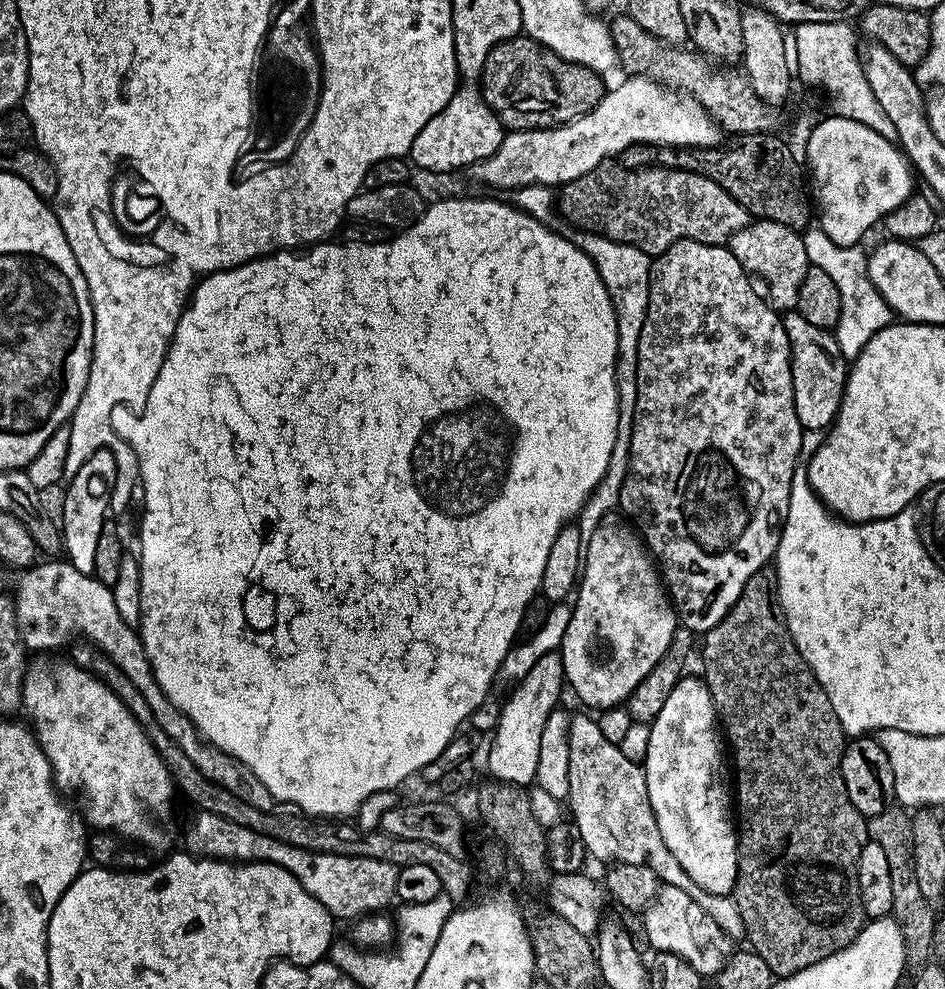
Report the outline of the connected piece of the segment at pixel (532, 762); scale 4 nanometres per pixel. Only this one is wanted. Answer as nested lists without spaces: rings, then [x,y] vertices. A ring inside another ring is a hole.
[[[559,651],[542,654],[538,662],[530,667],[527,673],[512,689],[512,697],[500,708],[500,716],[496,719],[496,727],[491,733],[492,749],[488,752],[488,776],[499,780],[502,784],[519,784],[528,786],[535,781],[538,770],[538,746],[542,743],[542,726],[546,726],[546,718],[550,713],[557,711],[560,700],[560,691],[565,691],[564,663]]]

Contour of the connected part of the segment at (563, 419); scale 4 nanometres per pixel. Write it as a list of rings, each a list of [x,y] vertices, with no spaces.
[[[456,196],[456,197],[454,197],[454,198],[453,198],[453,200],[436,200],[436,201],[434,201],[434,202],[433,202],[433,204],[432,204],[432,201],[431,201],[431,203],[429,203],[429,204],[428,204],[428,205],[427,205],[427,207],[425,207],[425,210],[424,210],[424,212],[423,212],[423,214],[421,214],[421,216],[420,216],[420,217],[419,217],[419,218],[418,218],[418,220],[417,220],[417,221],[415,221],[415,222],[414,222],[414,223],[413,223],[413,224],[412,224],[412,225],[410,225],[410,226],[409,226],[409,227],[408,227],[408,228],[406,228],[406,229],[403,229],[403,230],[400,230],[400,231],[397,231],[397,232],[396,232],[396,233],[395,233],[395,235],[393,235],[393,236],[392,236],[392,237],[391,237],[391,238],[387,238],[387,239],[386,239],[386,240],[384,240],[384,241],[382,241],[382,242],[380,242],[380,243],[378,243],[378,244],[363,244],[363,243],[360,243],[360,244],[348,244],[348,243],[343,243],[343,242],[336,242],[336,244],[332,244],[332,243],[333,243],[333,242],[321,242],[321,243],[319,243],[319,244],[313,244],[313,245],[311,245],[311,246],[308,246],[308,247],[305,247],[305,248],[304,248],[304,249],[303,249],[303,250],[281,250],[281,251],[278,251],[278,252],[273,252],[273,253],[272,253],[272,255],[271,255],[271,256],[262,256],[262,257],[260,257],[260,259],[258,259],[258,260],[249,260],[249,261],[248,261],[248,263],[246,263],[246,264],[238,264],[238,265],[236,265],[236,267],[234,267],[234,268],[226,268],[226,269],[224,269],[224,271],[222,271],[222,272],[214,272],[214,273],[211,273],[211,274],[208,274],[208,275],[205,275],[205,276],[204,276],[204,277],[203,277],[203,279],[201,279],[201,280],[200,280],[200,281],[199,281],[199,283],[197,283],[197,284],[196,284],[196,285],[195,285],[195,287],[193,287],[193,289],[192,289],[192,291],[191,291],[191,293],[190,293],[190,303],[189,303],[189,304],[188,304],[188,305],[187,305],[187,307],[185,307],[185,309],[184,309],[184,312],[183,312],[183,314],[181,314],[181,315],[180,315],[180,321],[179,321],[179,322],[178,322],[178,326],[177,326],[177,327],[176,327],[176,332],[175,332],[175,334],[174,334],[174,335],[173,335],[173,336],[172,336],[172,342],[171,342],[171,344],[169,344],[169,345],[168,345],[168,353],[167,353],[167,354],[166,354],[166,358],[165,358],[165,359],[164,359],[164,361],[163,361],[163,362],[162,362],[162,366],[161,366],[161,367],[160,367],[160,369],[159,369],[159,370],[158,370],[158,378],[154,378],[154,386],[150,386],[150,398],[146,398],[146,406],[145,406],[145,407],[144,407],[144,408],[142,408],[142,409],[139,409],[139,412],[138,412],[138,415],[137,415],[137,416],[140,416],[140,417],[138,417],[138,418],[137,418],[137,420],[136,420],[136,425],[134,425],[134,426],[133,426],[133,428],[132,428],[132,433],[130,433],[130,434],[129,434],[129,436],[126,436],[126,440],[127,440],[127,443],[129,443],[129,444],[131,444],[131,446],[132,446],[132,453],[133,453],[133,454],[134,454],[134,455],[136,455],[136,464],[137,464],[137,466],[138,466],[138,467],[139,467],[139,468],[140,468],[140,474],[139,474],[139,477],[138,477],[138,484],[139,484],[139,487],[140,487],[140,488],[141,488],[141,489],[142,489],[142,492],[143,492],[143,488],[144,488],[144,517],[142,517],[142,518],[141,518],[141,520],[140,520],[140,624],[139,624],[139,623],[138,623],[138,635],[139,635],[139,638],[140,638],[140,640],[141,640],[141,642],[142,642],[142,643],[144,643],[144,649],[145,649],[145,650],[146,650],[146,654],[147,654],[147,655],[148,655],[148,657],[149,657],[149,658],[150,658],[150,666],[151,666],[151,667],[152,667],[152,669],[153,669],[153,670],[154,670],[154,678],[155,678],[155,679],[156,679],[156,681],[157,681],[157,682],[158,682],[158,686],[162,686],[162,694],[166,694],[166,698],[170,698],[170,702],[174,702],[174,706],[178,706],[178,710],[182,710],[182,714],[186,714],[186,718],[190,718],[190,722],[194,722],[194,726],[195,726],[195,727],[196,727],[196,729],[198,729],[198,730],[199,730],[199,731],[200,731],[200,735],[201,735],[201,736],[203,736],[203,737],[204,737],[204,739],[205,739],[205,740],[207,740],[207,741],[208,741],[208,743],[209,743],[209,744],[212,744],[212,745],[213,745],[213,746],[214,746],[214,747],[215,747],[215,748],[217,748],[217,749],[218,749],[218,750],[222,750],[222,751],[223,751],[223,752],[225,752],[225,753],[226,753],[226,754],[227,754],[227,756],[233,756],[233,757],[234,757],[234,758],[238,758],[238,762],[242,762],[242,763],[243,763],[243,764],[245,764],[245,765],[246,765],[246,766],[250,766],[250,770],[254,770],[254,774],[255,774],[255,776],[256,776],[256,777],[258,777],[258,779],[260,779],[260,780],[261,780],[261,781],[262,781],[262,783],[263,783],[263,784],[265,784],[265,785],[266,785],[266,786],[267,786],[267,787],[268,787],[268,789],[269,789],[269,790],[270,790],[270,794],[271,794],[271,795],[272,795],[272,799],[273,799],[273,801],[276,801],[276,802],[279,802],[279,803],[280,803],[280,800],[281,800],[281,802],[282,802],[282,803],[284,803],[284,804],[281,804],[281,805],[284,805],[284,806],[291,806],[291,807],[292,807],[292,808],[293,808],[293,809],[296,809],[296,810],[299,810],[299,811],[302,811],[302,812],[304,812],[304,813],[306,813],[306,814],[307,814],[307,815],[308,815],[308,816],[314,816],[314,817],[317,817],[317,818],[352,818],[352,815],[354,815],[354,814],[355,814],[355,812],[356,812],[356,815],[357,815],[357,813],[359,813],[359,812],[360,812],[360,811],[361,811],[361,809],[363,809],[363,807],[364,807],[364,803],[365,803],[365,802],[366,802],[366,798],[370,798],[370,797],[371,797],[371,796],[373,796],[373,795],[374,795],[374,794],[378,794],[378,793],[379,793],[379,792],[386,792],[386,791],[389,791],[389,790],[396,790],[396,789],[399,789],[399,787],[398,787],[398,786],[399,786],[399,784],[400,784],[400,783],[402,783],[402,782],[403,782],[403,780],[408,780],[408,779],[410,779],[410,778],[411,778],[411,776],[412,776],[412,775],[414,775],[414,776],[416,776],[416,775],[417,775],[417,774],[420,774],[420,773],[421,773],[421,772],[422,772],[422,770],[423,770],[423,768],[424,768],[424,767],[426,767],[426,766],[427,766],[427,765],[428,765],[428,764],[430,764],[430,763],[432,763],[432,762],[434,762],[434,760],[435,760],[435,759],[436,759],[436,758],[438,758],[438,756],[439,756],[439,755],[440,755],[440,754],[442,754],[442,752],[443,752],[443,751],[444,751],[444,750],[446,750],[446,746],[447,746],[447,744],[448,744],[448,743],[450,743],[450,742],[451,742],[451,740],[452,740],[452,739],[453,739],[453,738],[454,738],[454,737],[455,737],[455,736],[456,736],[456,735],[457,735],[457,733],[458,733],[458,732],[460,732],[460,731],[461,731],[461,729],[463,729],[463,728],[464,728],[464,727],[465,727],[465,724],[466,724],[466,721],[467,721],[467,720],[468,720],[468,719],[469,719],[469,717],[471,717],[471,715],[472,715],[472,712],[473,712],[473,710],[475,710],[475,708],[476,708],[476,707],[477,707],[477,706],[478,706],[478,705],[479,705],[479,704],[483,704],[483,703],[485,703],[485,701],[487,701],[487,700],[488,700],[488,699],[489,699],[489,696],[488,696],[488,691],[490,691],[490,690],[491,690],[491,688],[492,688],[492,684],[493,684],[493,685],[494,685],[494,681],[495,681],[495,680],[496,680],[496,679],[497,679],[497,672],[498,672],[498,670],[499,670],[499,668],[500,668],[500,667],[501,667],[501,666],[502,666],[502,664],[503,664],[503,659],[504,659],[504,658],[506,658],[506,654],[507,654],[507,652],[508,652],[508,651],[510,651],[510,649],[512,649],[512,647],[513,647],[513,645],[515,645],[515,644],[516,644],[516,643],[517,643],[517,640],[518,640],[518,637],[516,637],[516,631],[518,631],[518,630],[519,630],[519,628],[520,628],[520,623],[522,623],[522,622],[523,622],[523,620],[524,620],[524,611],[526,611],[526,610],[527,610],[527,608],[528,608],[528,603],[530,603],[530,602],[531,602],[531,600],[532,600],[532,599],[534,599],[534,598],[535,598],[535,599],[537,599],[537,596],[538,596],[538,593],[539,593],[539,591],[540,591],[540,583],[541,583],[541,582],[542,582],[542,570],[546,570],[546,558],[550,558],[550,546],[554,546],[554,538],[558,538],[558,534],[559,534],[559,533],[560,533],[560,531],[561,531],[561,530],[562,530],[562,529],[563,529],[563,528],[565,528],[565,526],[566,526],[566,525],[567,525],[567,524],[568,524],[568,523],[569,523],[569,521],[571,521],[571,520],[568,520],[568,519],[570,519],[570,518],[571,518],[571,516],[572,516],[572,519],[573,519],[573,518],[576,518],[576,517],[579,517],[579,515],[580,515],[580,510],[581,510],[581,508],[583,508],[583,507],[584,507],[584,503],[586,503],[586,501],[588,501],[588,495],[589,495],[589,494],[591,494],[591,493],[592,493],[592,491],[593,491],[593,490],[595,490],[595,489],[596,489],[596,487],[597,487],[597,486],[598,486],[598,482],[602,482],[602,474],[606,474],[606,466],[610,466],[610,454],[614,454],[614,438],[618,438],[618,418],[619,418],[619,417],[620,417],[620,395],[619,395],[619,394],[618,394],[618,386],[617,386],[617,385],[616,385],[616,360],[617,360],[617,358],[618,358],[618,357],[620,357],[620,355],[619,355],[619,354],[618,354],[618,338],[619,338],[619,337],[620,337],[620,327],[619,327],[619,326],[618,326],[618,318],[617,318],[617,317],[616,317],[616,311],[615,311],[615,310],[614,310],[614,302],[613,302],[613,301],[612,301],[612,299],[611,299],[611,298],[610,298],[610,294],[609,294],[609,293],[608,293],[608,291],[607,291],[607,290],[606,290],[606,282],[602,282],[602,274],[601,274],[601,273],[600,273],[600,271],[599,271],[599,270],[598,270],[598,266],[594,266],[594,262],[593,262],[593,261],[592,261],[592,260],[591,260],[591,259],[590,259],[590,258],[589,258],[589,257],[588,257],[588,255],[587,255],[587,254],[585,254],[585,252],[583,252],[583,251],[582,251],[582,249],[581,249],[581,248],[579,248],[579,247],[578,247],[578,246],[574,246],[574,242],[570,242],[570,241],[569,241],[569,240],[568,240],[568,239],[567,239],[567,238],[566,238],[566,237],[565,237],[565,236],[564,236],[564,235],[562,235],[562,234],[561,234],[561,233],[560,233],[560,232],[559,232],[559,231],[557,231],[557,232],[551,232],[551,230],[550,230],[550,229],[548,229],[548,228],[547,228],[547,227],[548,227],[548,226],[549,226],[549,225],[548,225],[548,224],[547,224],[547,223],[544,223],[544,222],[541,222],[541,221],[539,221],[539,220],[536,220],[536,219],[535,219],[535,217],[533,217],[533,216],[532,216],[532,215],[530,215],[530,213],[526,213],[526,212],[524,212],[524,211],[522,211],[522,210],[521,210],[521,209],[518,209],[518,208],[516,208],[516,207],[515,207],[515,205],[514,205],[514,204],[509,204],[509,203],[507,203],[507,202],[505,202],[505,201],[504,201],[504,200],[503,200],[503,199],[500,199],[500,198],[499,198],[499,200],[471,200],[471,198],[470,198],[470,197],[468,197],[468,196]]]

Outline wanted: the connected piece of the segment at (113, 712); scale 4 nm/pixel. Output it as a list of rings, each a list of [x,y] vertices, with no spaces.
[[[68,658],[36,659],[24,671],[24,689],[20,703],[23,715],[29,716],[27,719],[36,734],[36,741],[40,743],[40,749],[50,762],[57,789],[64,793],[76,792],[80,788],[81,794],[88,799],[88,805],[82,808],[82,816],[91,827],[93,824],[93,829],[111,832],[125,841],[133,840],[152,852],[160,852],[159,854],[175,849],[178,834],[176,838],[176,812],[172,809],[172,775],[166,770],[156,747],[149,742],[147,731],[130,714],[130,710],[118,696],[85,668],[78,667]]]

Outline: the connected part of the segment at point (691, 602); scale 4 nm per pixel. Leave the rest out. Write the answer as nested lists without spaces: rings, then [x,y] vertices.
[[[679,240],[670,245],[670,247],[660,256],[655,257],[651,261],[652,269],[650,270],[650,286],[649,286],[649,304],[646,310],[646,318],[642,322],[641,336],[638,338],[638,366],[636,367],[636,385],[638,386],[638,394],[636,395],[636,405],[634,406],[634,418],[632,419],[632,433],[630,434],[630,454],[628,455],[628,469],[626,470],[626,478],[622,482],[622,490],[620,491],[620,507],[619,511],[623,513],[629,521],[634,522],[634,527],[640,533],[649,553],[657,561],[658,568],[662,573],[662,579],[666,585],[667,591],[670,593],[672,607],[676,609],[676,615],[679,623],[685,628],[689,628],[694,634],[703,634],[710,631],[714,626],[718,626],[718,622],[722,622],[722,618],[726,618],[726,614],[734,606],[734,602],[738,602],[738,598],[742,594],[742,590],[746,586],[746,582],[750,582],[750,578],[754,578],[754,574],[758,574],[765,567],[764,563],[771,561],[776,555],[776,547],[780,541],[780,532],[784,529],[784,519],[788,513],[790,506],[790,486],[794,474],[798,470],[796,464],[802,459],[800,447],[804,441],[805,431],[798,422],[798,414],[794,410],[794,390],[792,389],[792,355],[790,354],[790,342],[786,338],[786,330],[781,313],[777,312],[763,295],[756,293],[756,288],[751,284],[749,273],[745,272],[744,267],[738,262],[738,258],[734,258],[734,254],[726,246],[719,244],[703,244],[702,242],[694,242],[693,240]]]

